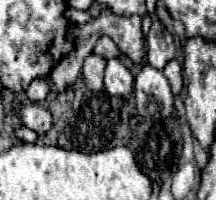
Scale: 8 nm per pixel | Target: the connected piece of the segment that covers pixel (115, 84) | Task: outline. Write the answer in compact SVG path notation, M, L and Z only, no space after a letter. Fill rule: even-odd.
M117 58L107 60L107 70L105 70L105 90L111 96L127 100L129 94L133 92L133 74L129 68L125 68Z

